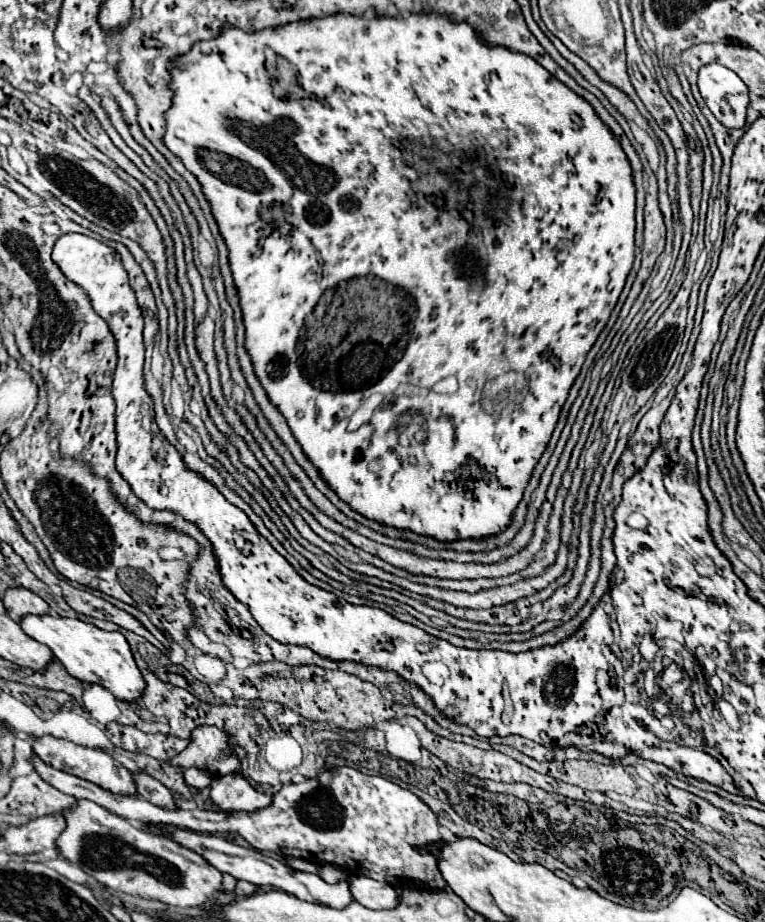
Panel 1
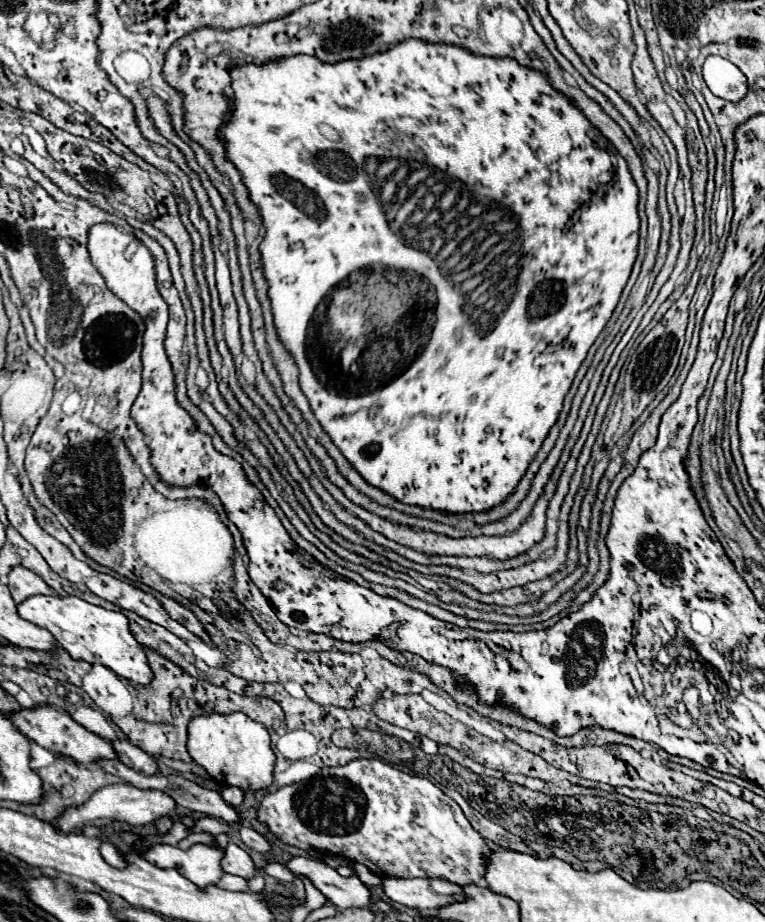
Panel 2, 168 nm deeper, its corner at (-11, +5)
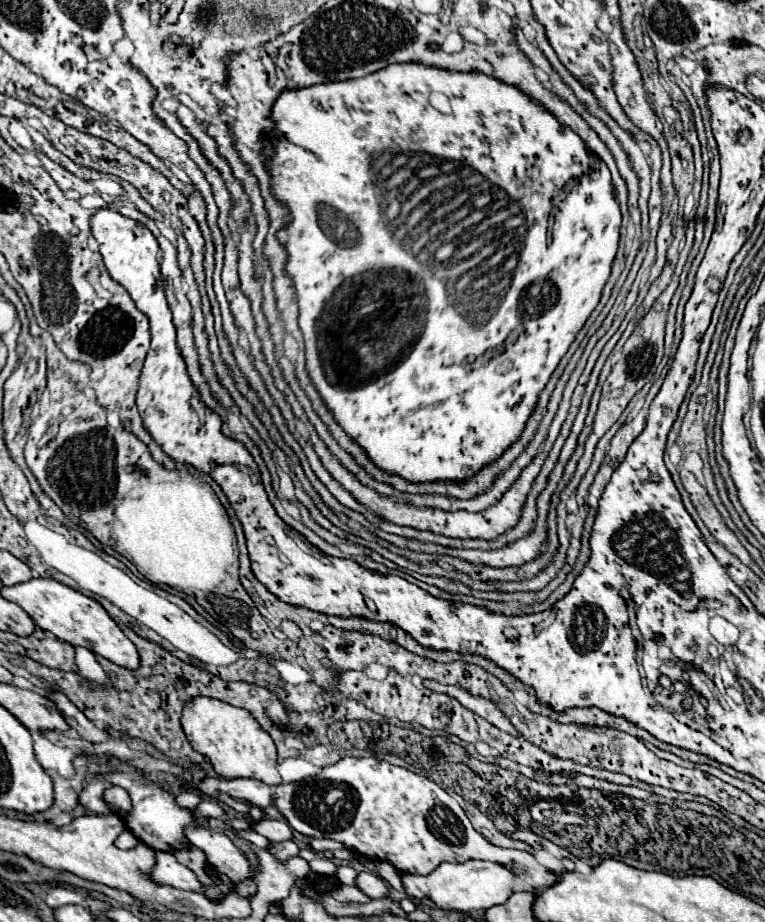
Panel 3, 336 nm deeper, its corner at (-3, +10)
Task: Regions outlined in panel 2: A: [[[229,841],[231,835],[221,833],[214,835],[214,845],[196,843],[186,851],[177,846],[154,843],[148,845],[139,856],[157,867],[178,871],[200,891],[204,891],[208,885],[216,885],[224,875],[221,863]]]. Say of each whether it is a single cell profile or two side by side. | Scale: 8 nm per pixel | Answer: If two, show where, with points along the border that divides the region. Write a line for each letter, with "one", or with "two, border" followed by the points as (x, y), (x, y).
A: one

